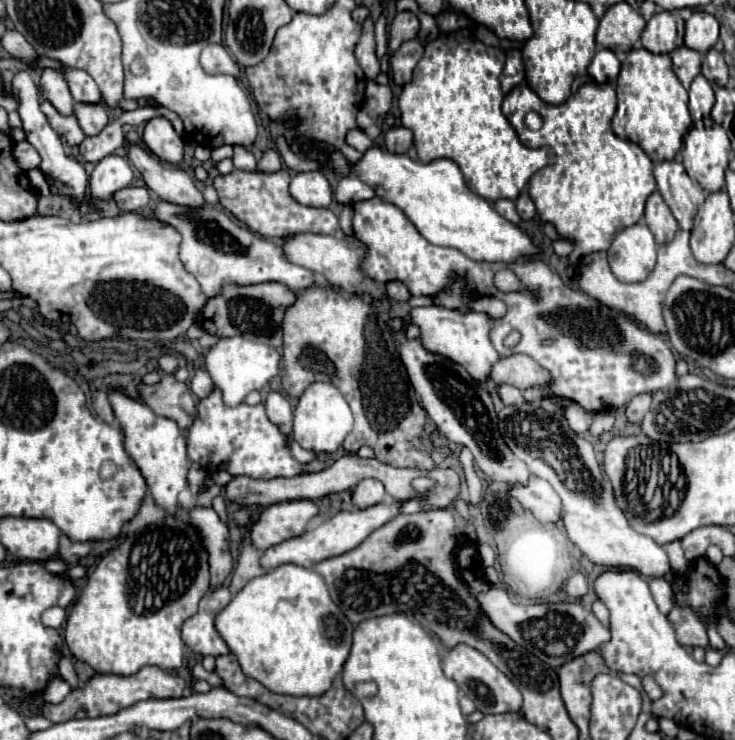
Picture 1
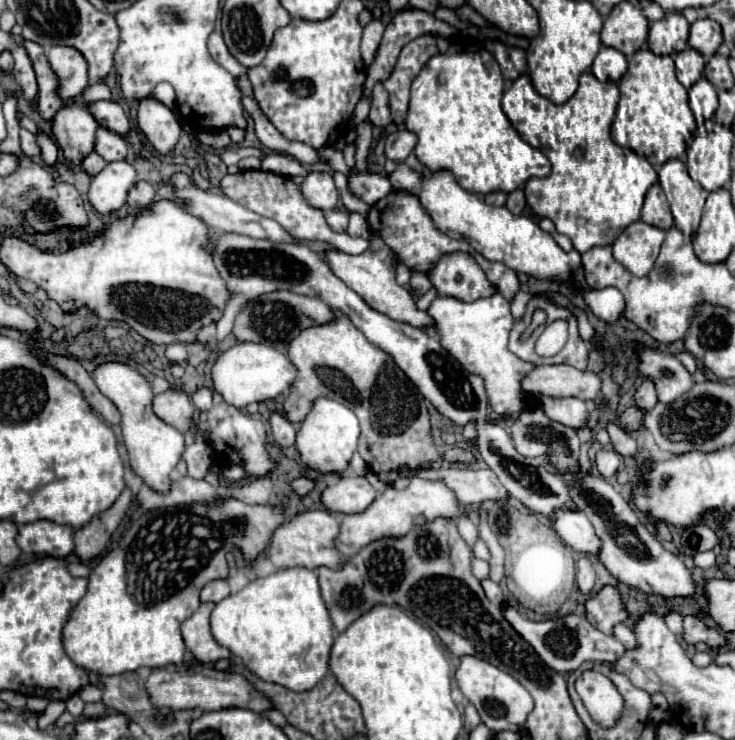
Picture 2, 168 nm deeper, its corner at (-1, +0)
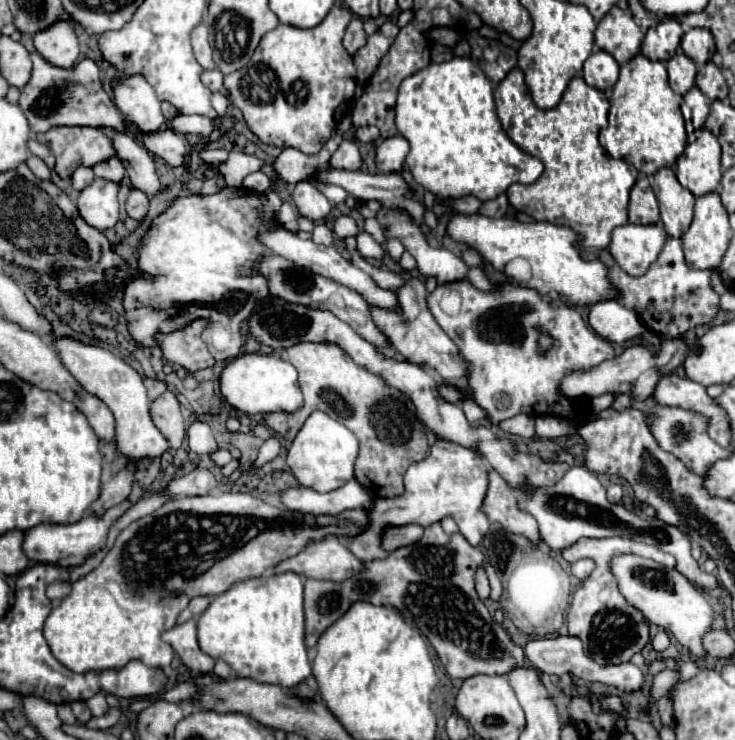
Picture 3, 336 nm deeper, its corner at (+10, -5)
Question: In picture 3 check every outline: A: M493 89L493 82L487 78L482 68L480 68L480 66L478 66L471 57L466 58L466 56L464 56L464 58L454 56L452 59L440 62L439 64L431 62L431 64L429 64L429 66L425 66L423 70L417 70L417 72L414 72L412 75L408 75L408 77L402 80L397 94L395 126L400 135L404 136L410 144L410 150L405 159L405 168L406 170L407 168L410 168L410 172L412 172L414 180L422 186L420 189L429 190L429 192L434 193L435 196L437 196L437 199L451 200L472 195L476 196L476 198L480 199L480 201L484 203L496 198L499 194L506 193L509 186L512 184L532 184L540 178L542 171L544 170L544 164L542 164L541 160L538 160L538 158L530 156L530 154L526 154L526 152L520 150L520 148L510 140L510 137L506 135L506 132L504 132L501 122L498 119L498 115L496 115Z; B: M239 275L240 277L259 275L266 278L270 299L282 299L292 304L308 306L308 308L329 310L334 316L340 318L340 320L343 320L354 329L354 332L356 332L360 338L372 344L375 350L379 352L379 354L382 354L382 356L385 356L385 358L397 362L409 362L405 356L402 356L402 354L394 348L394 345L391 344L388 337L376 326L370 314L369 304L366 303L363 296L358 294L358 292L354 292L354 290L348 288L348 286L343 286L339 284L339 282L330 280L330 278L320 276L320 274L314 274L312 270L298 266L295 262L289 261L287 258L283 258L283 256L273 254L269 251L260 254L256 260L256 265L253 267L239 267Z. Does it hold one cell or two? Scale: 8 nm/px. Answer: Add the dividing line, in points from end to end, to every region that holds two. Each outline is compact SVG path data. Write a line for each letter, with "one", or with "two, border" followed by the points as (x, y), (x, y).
A: one
B: one

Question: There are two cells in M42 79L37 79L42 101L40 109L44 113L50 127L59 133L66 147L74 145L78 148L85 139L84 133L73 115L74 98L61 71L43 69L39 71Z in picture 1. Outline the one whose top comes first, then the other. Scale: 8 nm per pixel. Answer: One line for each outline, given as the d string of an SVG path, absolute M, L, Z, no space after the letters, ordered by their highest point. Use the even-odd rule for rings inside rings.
M47 68L39 71L39 75L42 75L42 79L37 79L40 98L52 103L64 116L73 114L75 101L61 71Z
M48 100L41 101L40 109L44 113L50 127L56 133L59 133L66 147L70 148L69 145L74 145L74 148L78 148L85 136L77 118L73 114L64 116L58 113L58 110Z

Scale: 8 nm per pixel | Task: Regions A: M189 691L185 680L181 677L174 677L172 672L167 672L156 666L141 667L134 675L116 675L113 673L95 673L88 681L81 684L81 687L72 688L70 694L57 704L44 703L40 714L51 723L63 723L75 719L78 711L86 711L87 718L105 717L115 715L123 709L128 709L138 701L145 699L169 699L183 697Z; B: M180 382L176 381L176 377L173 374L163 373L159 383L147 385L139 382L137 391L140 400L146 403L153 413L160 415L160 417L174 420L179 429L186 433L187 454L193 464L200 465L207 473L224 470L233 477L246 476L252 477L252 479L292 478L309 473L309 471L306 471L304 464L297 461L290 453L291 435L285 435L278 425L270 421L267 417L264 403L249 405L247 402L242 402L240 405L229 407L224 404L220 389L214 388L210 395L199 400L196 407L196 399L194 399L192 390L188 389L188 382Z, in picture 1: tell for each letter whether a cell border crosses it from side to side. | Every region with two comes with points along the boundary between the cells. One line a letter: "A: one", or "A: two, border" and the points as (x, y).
A: one
B: two, border (196, 407), (195, 415), (185, 432)

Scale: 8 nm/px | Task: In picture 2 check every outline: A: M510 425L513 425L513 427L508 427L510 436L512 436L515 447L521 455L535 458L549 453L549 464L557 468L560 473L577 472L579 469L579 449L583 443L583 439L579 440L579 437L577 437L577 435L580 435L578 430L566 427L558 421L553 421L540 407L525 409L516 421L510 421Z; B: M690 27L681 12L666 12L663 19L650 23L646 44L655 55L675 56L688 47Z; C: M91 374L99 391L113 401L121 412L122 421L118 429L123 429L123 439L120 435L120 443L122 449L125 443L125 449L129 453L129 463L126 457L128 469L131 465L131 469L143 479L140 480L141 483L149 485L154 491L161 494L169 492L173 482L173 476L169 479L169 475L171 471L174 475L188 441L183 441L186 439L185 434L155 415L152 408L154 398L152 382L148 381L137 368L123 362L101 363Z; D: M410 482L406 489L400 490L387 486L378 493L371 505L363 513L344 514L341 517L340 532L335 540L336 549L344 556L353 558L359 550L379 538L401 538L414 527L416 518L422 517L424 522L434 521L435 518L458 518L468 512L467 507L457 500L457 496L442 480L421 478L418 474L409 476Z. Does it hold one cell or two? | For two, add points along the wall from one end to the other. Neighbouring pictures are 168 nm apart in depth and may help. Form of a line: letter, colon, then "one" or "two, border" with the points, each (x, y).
A: one
B: one
C: one
D: one

